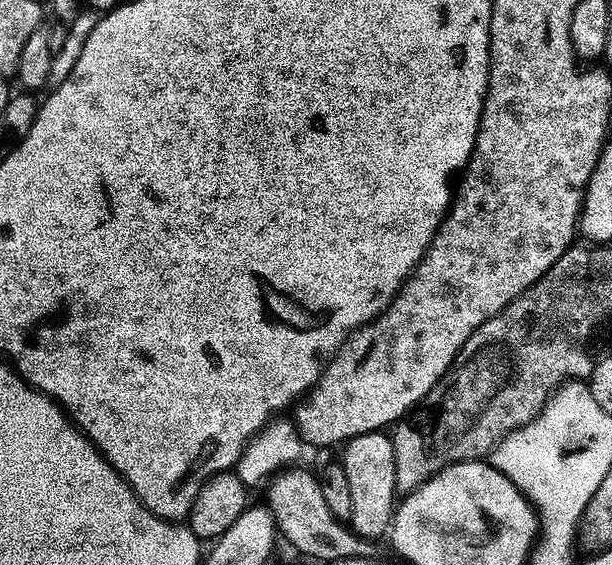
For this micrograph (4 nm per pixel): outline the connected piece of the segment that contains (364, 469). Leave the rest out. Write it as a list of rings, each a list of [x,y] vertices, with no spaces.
[[[384,432],[369,434],[355,438],[346,444],[345,457],[341,464],[349,479],[351,492],[351,509],[349,521],[352,526],[359,524],[371,525],[375,517],[381,517],[382,526],[392,524],[393,515],[397,506],[395,491],[397,483],[397,453],[394,440]]]

